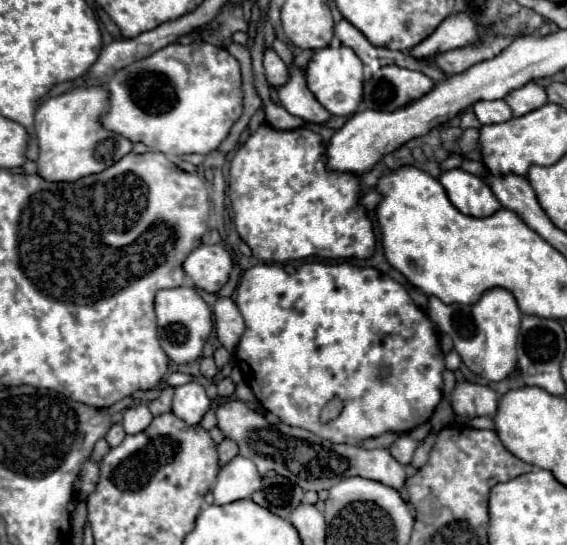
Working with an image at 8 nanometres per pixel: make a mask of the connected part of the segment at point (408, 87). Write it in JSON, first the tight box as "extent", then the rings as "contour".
{"extent":[365,65,433,111],"contour":[[[397,65],[381,67],[365,83],[365,105],[379,111],[395,111],[407,103],[423,97],[433,89],[433,81],[411,69],[401,69]]]}

